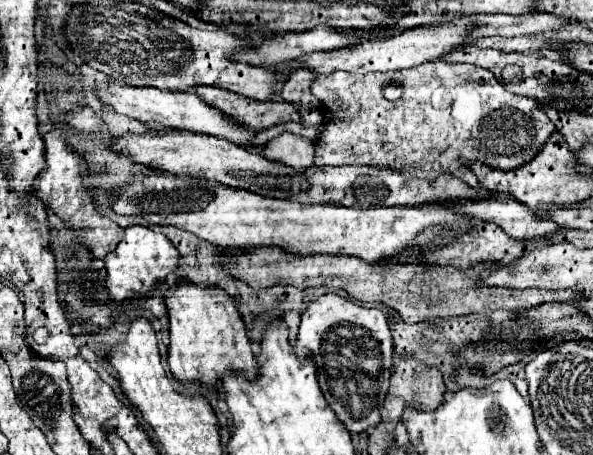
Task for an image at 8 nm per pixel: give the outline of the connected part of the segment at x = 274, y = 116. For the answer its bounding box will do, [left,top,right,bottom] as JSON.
[196,86,300,132]

